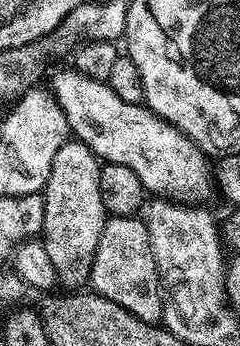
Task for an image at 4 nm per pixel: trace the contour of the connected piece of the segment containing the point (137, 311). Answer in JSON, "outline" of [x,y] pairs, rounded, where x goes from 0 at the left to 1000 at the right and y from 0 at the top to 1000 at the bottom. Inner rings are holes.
{"outline":[[[467,621],[450,630],[421,697],[404,697],[371,829],[392,850],[488,870],[504,893],[538,893],[538,905],[554,905],[554,916],[588,916],[588,928],[658,936],[675,925],[688,855],[663,824],[638,720],[621,720],[613,647],[592,630],[558,621]]]}

